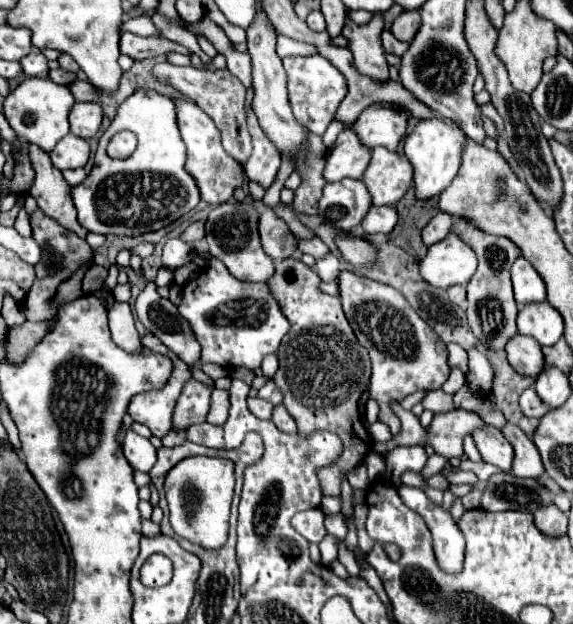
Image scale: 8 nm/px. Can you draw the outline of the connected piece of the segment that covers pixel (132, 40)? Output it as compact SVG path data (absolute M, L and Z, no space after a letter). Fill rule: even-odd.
M123 32L121 34L121 54L127 54L133 60L145 60L145 58L155 58L163 56L165 52L175 52L190 55L190 51L181 44L175 44L167 38L143 38L133 32Z

